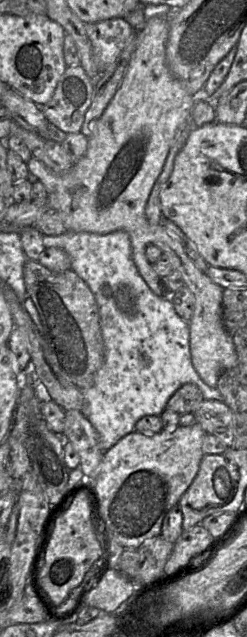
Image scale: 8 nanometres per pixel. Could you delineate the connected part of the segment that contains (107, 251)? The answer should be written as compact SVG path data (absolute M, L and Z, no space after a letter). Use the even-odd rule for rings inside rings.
M117 230L107 234L66 231L58 236L44 235L43 244L45 248L61 248L69 255L71 270L89 286L98 304L105 360L96 374L94 384L82 392L85 399L85 415L99 434L102 451L108 451L123 437L135 431L135 424L142 417L160 416L166 409L170 397L184 384L195 384L205 400L223 402L219 390L208 386L192 365L188 322L178 316L169 296L156 295L140 275L132 258L130 236L126 231ZM104 284L112 288L112 296L103 294ZM121 290L130 295L135 306L134 315L124 314L118 308L116 294Z

